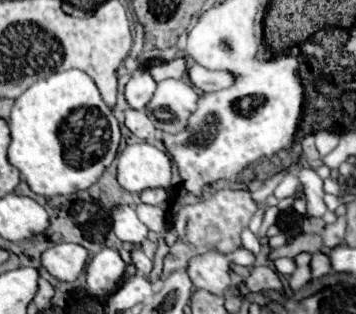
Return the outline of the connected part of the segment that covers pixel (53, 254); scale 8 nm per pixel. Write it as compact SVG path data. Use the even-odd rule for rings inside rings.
M61 242L47 248L41 254L41 264L53 278L63 282L73 282L77 280L79 272L85 268L87 258L89 258L89 252L83 250L83 246Z

